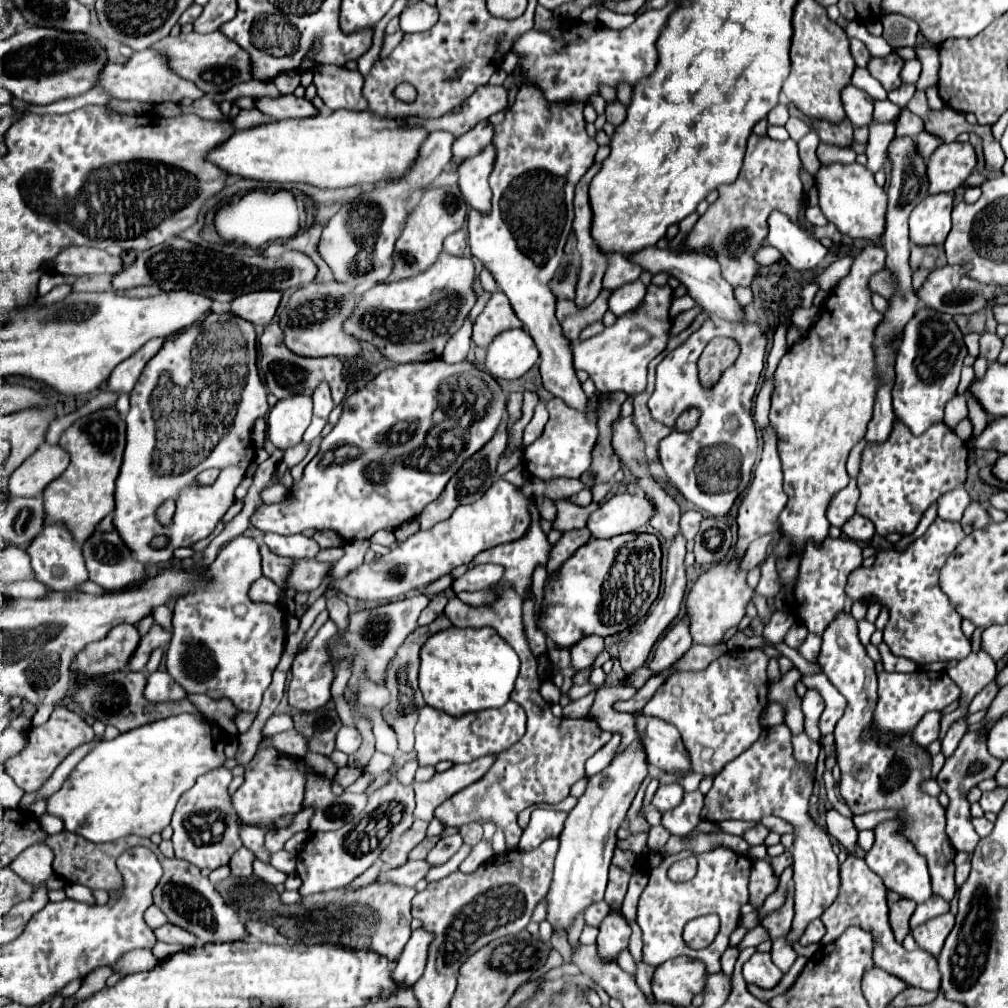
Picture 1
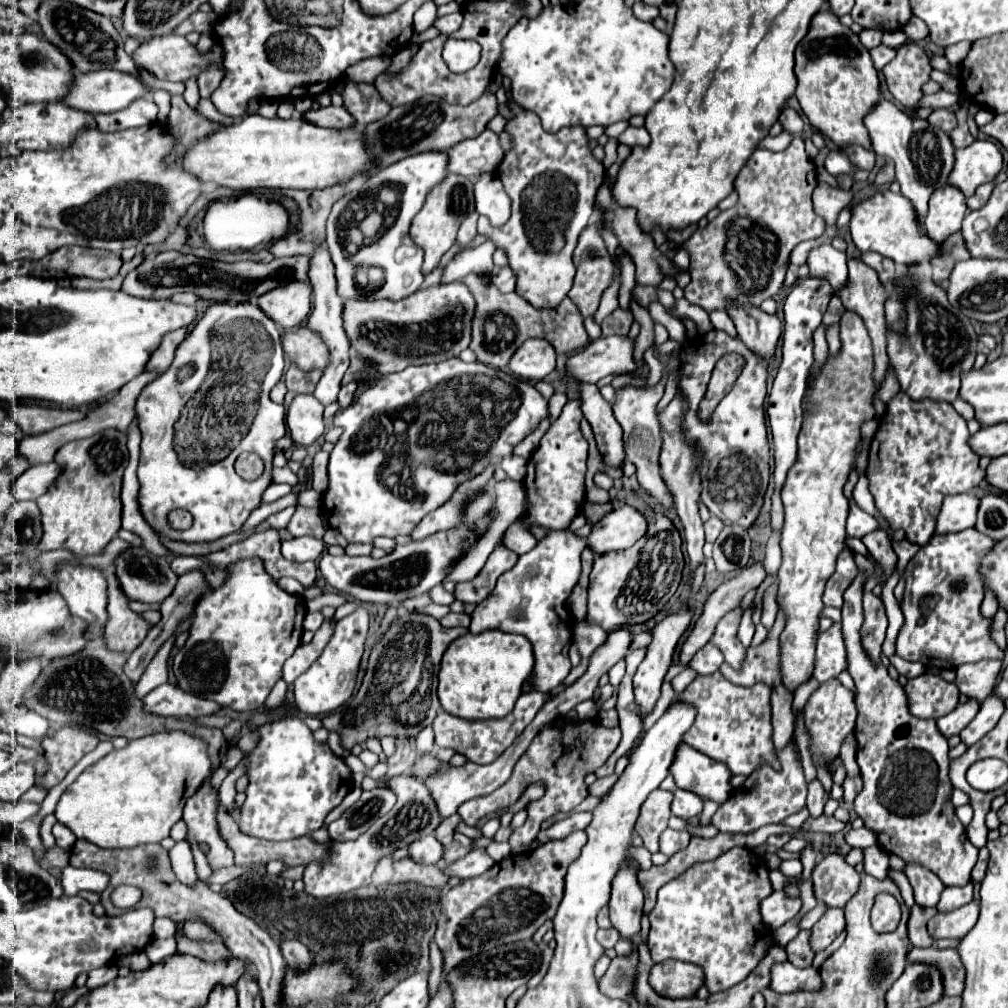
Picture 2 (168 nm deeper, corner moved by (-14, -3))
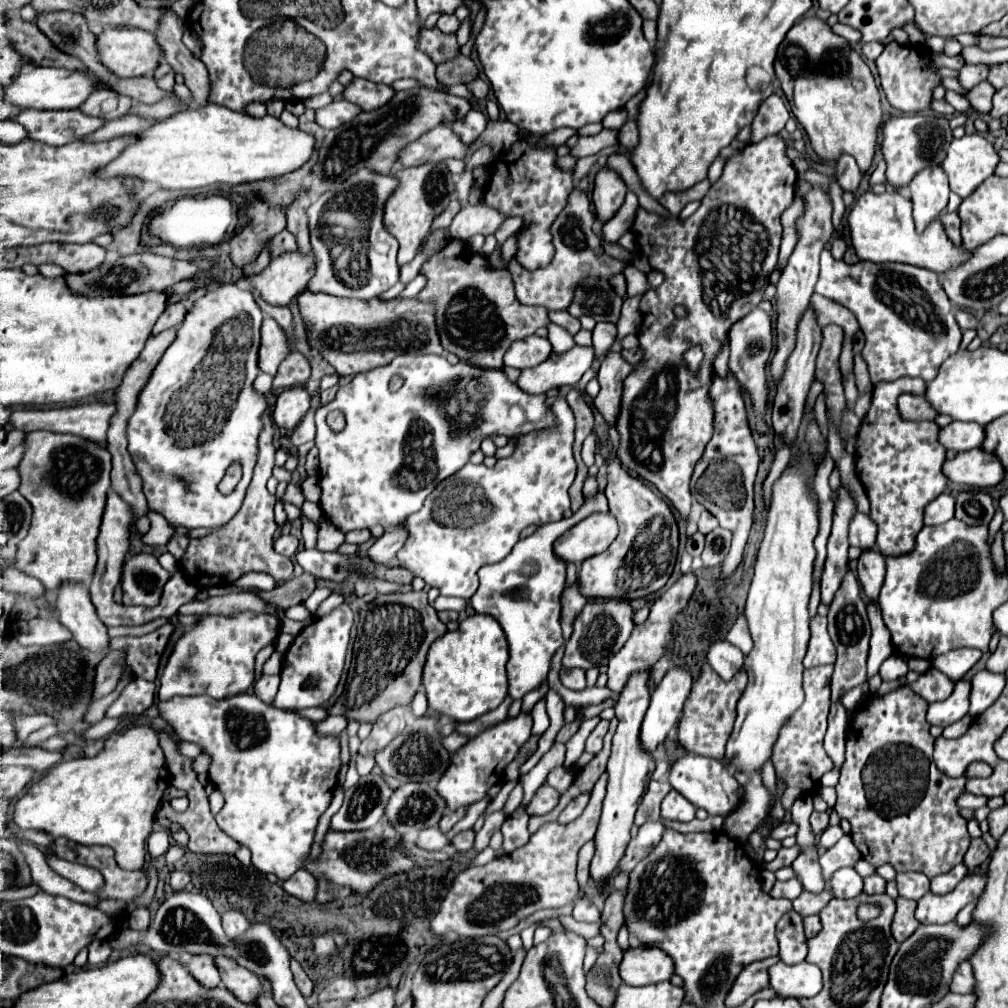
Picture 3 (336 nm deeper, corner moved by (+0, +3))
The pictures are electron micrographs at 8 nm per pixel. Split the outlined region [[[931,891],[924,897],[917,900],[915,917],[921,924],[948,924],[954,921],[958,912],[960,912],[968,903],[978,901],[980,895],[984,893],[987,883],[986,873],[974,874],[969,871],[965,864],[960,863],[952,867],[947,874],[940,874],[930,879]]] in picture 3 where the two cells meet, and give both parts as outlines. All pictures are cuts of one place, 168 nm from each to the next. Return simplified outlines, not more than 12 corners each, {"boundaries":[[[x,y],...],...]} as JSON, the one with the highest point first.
{"boundaries":[[[960,863],[947,874],[930,879],[933,894],[951,892],[967,874]],[[968,871],[951,892],[917,900],[921,924],[948,924],[978,901],[986,873]]]}

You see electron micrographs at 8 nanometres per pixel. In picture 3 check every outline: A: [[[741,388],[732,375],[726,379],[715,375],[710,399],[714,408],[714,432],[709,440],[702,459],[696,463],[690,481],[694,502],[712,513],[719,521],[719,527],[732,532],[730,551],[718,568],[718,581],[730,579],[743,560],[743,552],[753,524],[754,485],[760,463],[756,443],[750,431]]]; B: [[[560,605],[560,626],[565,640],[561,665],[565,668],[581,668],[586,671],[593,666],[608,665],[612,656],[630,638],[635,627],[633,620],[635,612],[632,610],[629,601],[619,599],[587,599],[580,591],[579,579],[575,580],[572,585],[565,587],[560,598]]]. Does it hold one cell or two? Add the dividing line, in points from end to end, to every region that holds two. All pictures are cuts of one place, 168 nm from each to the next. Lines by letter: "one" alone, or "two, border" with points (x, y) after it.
A: one
B: two, border (587, 599), (580, 613), (573, 620), (571, 633), (565, 641)

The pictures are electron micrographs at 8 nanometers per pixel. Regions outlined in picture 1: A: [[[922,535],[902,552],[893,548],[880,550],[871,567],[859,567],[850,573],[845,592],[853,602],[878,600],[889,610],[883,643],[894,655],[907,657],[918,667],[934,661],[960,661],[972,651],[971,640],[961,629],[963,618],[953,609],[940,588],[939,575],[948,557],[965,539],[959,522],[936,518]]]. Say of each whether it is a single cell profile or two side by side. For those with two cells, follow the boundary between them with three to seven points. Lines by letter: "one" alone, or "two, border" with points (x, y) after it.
A: one

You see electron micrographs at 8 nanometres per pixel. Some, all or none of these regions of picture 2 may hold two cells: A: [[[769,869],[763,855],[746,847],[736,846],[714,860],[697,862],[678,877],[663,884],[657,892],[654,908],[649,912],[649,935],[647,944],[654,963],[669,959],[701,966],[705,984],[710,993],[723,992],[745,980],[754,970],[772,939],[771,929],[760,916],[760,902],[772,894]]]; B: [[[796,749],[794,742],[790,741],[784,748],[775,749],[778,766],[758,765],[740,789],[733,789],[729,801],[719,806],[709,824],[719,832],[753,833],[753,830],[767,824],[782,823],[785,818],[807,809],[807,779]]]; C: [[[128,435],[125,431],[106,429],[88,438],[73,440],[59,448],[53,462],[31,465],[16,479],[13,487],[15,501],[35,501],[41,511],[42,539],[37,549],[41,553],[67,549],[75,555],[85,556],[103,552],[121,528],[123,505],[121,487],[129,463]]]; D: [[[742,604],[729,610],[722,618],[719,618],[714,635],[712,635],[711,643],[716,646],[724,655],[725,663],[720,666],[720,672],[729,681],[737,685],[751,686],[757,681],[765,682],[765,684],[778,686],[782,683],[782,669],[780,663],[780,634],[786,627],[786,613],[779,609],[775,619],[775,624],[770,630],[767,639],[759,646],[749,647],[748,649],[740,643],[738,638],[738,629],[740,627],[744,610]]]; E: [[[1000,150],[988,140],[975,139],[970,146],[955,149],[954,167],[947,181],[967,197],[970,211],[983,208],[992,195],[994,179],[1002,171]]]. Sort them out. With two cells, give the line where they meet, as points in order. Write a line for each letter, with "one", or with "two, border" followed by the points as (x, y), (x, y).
A: one
B: one
C: two, border (54, 461), (62, 468), (61, 472), (46, 491), (34, 500)
D: two, border (746, 648), (743, 660), (738, 668), (725, 663)
E: two, border (993, 183), (982, 183), (973, 194), (967, 197)

